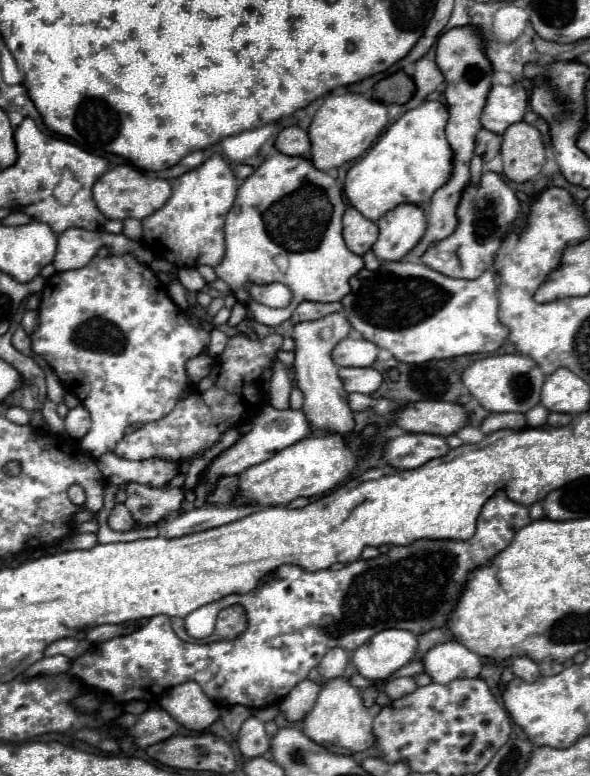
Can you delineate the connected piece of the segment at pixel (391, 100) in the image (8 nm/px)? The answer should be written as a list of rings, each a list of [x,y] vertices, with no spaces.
[[[398,70],[398,72],[382,78],[374,86],[372,98],[378,102],[384,102],[384,104],[404,104],[412,98],[414,90],[416,90],[414,80],[406,72]]]

